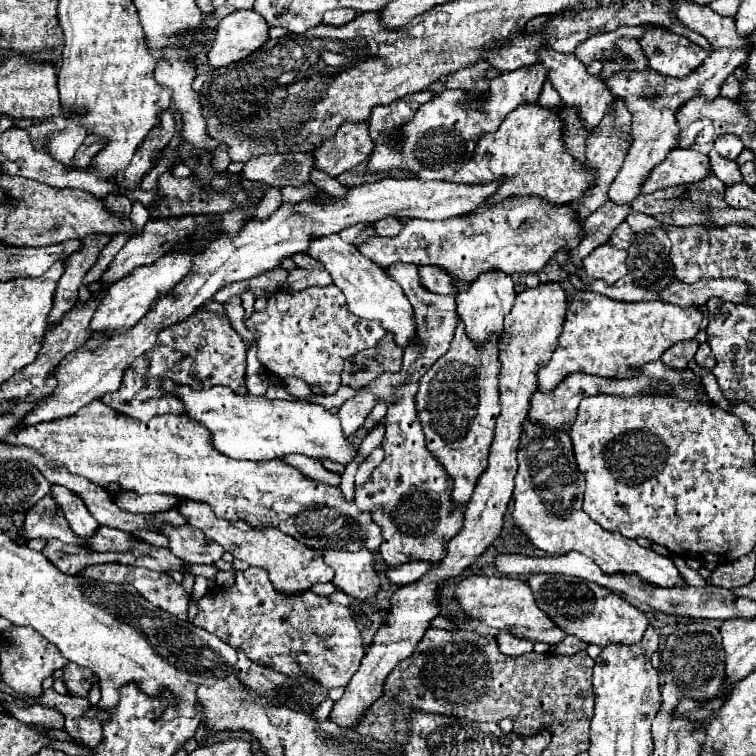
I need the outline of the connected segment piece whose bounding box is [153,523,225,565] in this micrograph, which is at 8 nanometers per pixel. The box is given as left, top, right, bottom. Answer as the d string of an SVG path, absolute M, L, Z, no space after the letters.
M161 523L153 531L165 535L169 539L169 551L187 563L211 565L225 553L219 543L205 537L205 533L193 525L173 527L169 523Z

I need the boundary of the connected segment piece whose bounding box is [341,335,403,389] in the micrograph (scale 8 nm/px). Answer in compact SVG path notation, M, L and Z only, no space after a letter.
M385 335L375 347L345 359L341 385L361 389L385 371L397 373L401 369L401 357L403 349L393 343L393 335Z

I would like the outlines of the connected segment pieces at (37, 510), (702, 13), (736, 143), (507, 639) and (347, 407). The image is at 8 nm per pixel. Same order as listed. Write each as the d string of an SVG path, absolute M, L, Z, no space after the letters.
M53 493L45 495L39 503L35 503L25 513L25 531L23 535L27 539L43 537L43 539L59 539L67 545L77 545L75 535L71 535L67 519L63 517L63 511L59 503L55 501Z
M673 1L675 13L679 21L701 33L713 49L749 49L751 43L749 39L741 37L735 29L735 19L733 17L721 17L711 7L697 7L695 3L685 3L685 1Z
M725 135L723 139L719 139L715 143L715 149L719 151L721 157L727 157L727 159L737 159L737 155L743 151L741 141L735 135Z
M499 631L497 645L499 645L499 651L507 657L519 657L519 655L525 655L525 653L533 651L533 643L529 643L525 639L517 639L509 631Z
M359 391L355 397L343 403L343 407L339 409L339 419L347 435L353 435L357 429L363 427L375 403L377 403L377 397L371 391Z

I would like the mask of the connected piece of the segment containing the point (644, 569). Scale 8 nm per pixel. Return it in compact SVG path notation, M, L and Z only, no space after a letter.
M525 421L521 445L519 445L519 471L515 477L515 525L529 537L529 541L551 553L565 555L567 551L577 551L591 557L597 567L607 573L625 573L637 575L645 585L657 587L685 587L681 573L669 557L657 555L647 547L641 547L637 541L623 539L623 535L601 529L589 515L581 509L585 481L575 463L571 439L567 433L559 433L531 421Z

